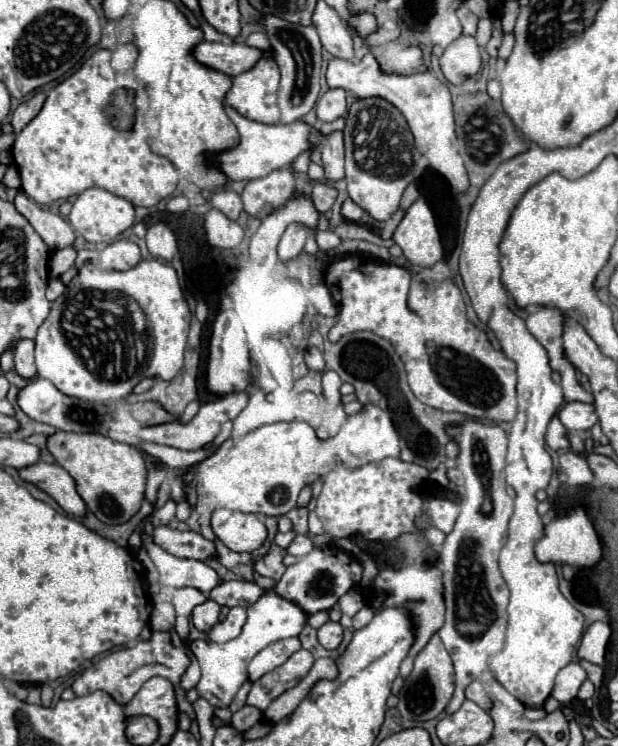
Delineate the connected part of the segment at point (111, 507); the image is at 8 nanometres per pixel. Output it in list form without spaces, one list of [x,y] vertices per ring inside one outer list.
[[[56,432],[48,436],[48,450],[76,480],[78,494],[86,502],[88,510],[104,524],[124,524],[140,510],[148,476],[146,460],[140,450],[114,442],[108,436],[76,432]]]

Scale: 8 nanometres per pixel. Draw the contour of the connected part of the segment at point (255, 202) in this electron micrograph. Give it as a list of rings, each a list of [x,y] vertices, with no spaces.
[[[288,168],[270,172],[264,178],[250,180],[242,190],[244,210],[250,216],[256,216],[262,220],[270,212],[278,210],[296,192],[294,182],[296,180]]]

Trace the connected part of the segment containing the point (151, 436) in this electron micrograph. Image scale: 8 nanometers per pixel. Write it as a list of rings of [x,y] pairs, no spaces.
[[[246,392],[228,394],[228,396],[222,396],[218,400],[202,404],[198,414],[188,424],[180,424],[178,420],[172,420],[168,424],[158,424],[156,428],[140,428],[138,438],[148,440],[148,442],[156,442],[156,444],[168,444],[168,446],[174,446],[174,448],[180,448],[180,450],[198,450],[204,444],[212,442],[216,438],[216,434],[220,432],[220,424],[226,422],[226,420],[234,420],[246,404],[248,404],[248,394]]]

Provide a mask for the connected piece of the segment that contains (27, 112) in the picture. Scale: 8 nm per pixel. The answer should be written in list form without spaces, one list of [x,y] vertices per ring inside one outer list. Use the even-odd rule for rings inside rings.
[[[38,92],[38,94],[34,94],[30,100],[22,102],[22,104],[14,110],[14,114],[12,114],[12,128],[14,128],[14,134],[18,134],[18,132],[40,112],[44,100],[46,100],[46,94]]]

